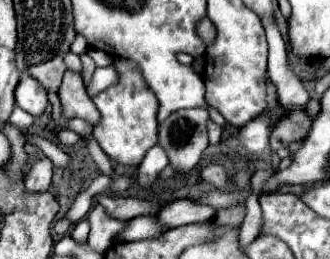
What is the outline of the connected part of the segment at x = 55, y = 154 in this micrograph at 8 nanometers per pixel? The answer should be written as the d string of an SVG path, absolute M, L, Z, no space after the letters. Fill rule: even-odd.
M27 136L27 140L29 140L31 144L35 144L35 146L39 146L39 148L45 152L45 156L47 156L55 166L67 166L69 158L67 158L53 142L49 142L49 140L45 140L45 138L39 138L39 136L35 136L35 138Z

